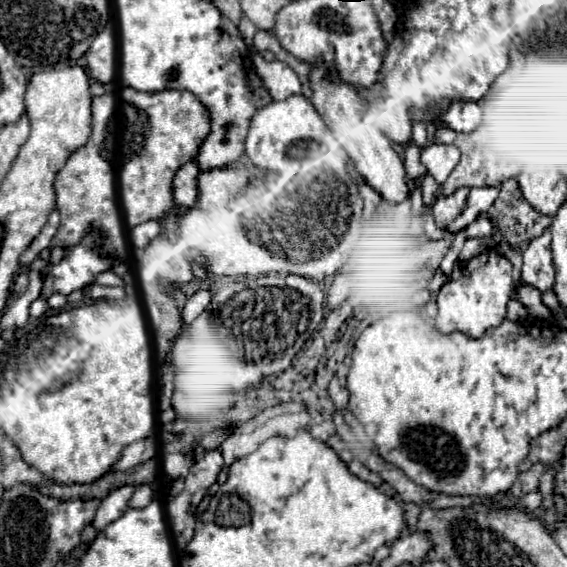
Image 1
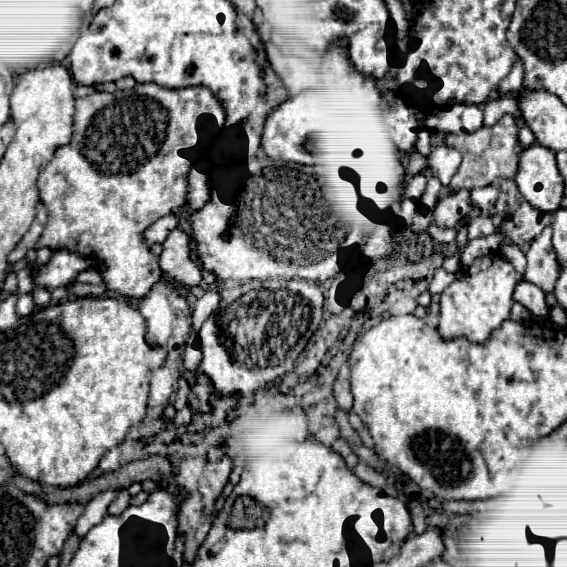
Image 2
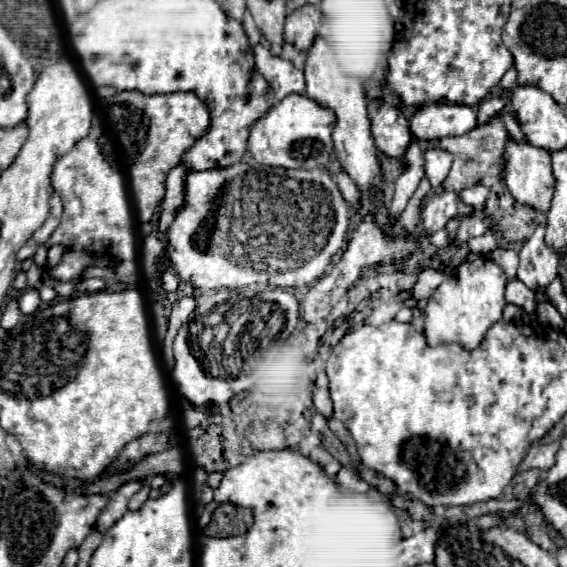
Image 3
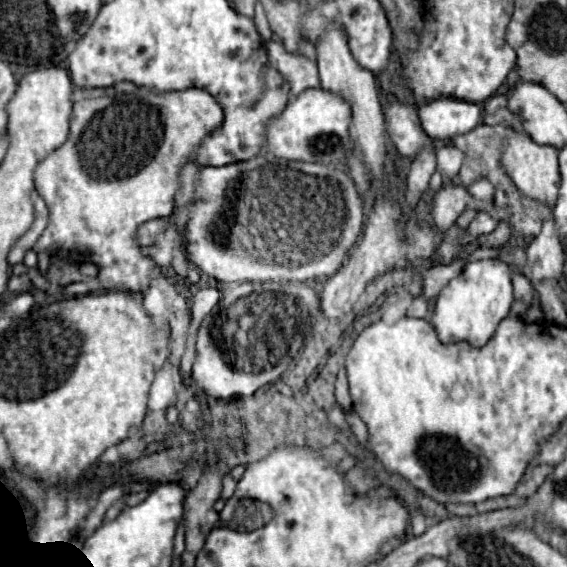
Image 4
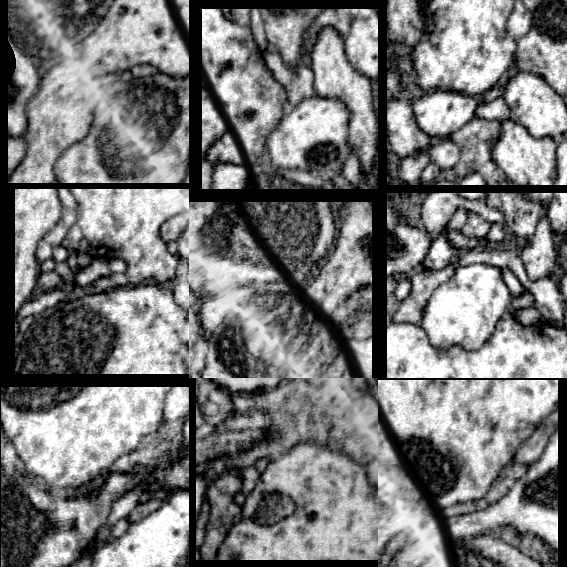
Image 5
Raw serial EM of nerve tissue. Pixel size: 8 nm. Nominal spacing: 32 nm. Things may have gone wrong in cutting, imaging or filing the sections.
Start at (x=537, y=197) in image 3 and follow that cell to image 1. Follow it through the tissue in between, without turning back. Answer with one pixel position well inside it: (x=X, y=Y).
(x=546, y=189)

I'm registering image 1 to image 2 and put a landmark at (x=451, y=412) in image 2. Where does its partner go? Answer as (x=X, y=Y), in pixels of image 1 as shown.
(x=447, y=409)

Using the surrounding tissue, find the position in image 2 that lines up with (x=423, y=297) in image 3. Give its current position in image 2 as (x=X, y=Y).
(x=435, y=293)

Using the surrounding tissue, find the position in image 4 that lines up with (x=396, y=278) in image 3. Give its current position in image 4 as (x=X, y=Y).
(x=410, y=274)

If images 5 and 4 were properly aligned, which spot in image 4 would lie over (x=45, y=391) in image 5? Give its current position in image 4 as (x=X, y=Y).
(x=32, y=381)

